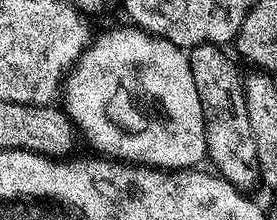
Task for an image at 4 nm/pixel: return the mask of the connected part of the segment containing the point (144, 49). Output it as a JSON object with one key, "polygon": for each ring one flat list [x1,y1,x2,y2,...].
{"polygon":[[136,26,129,28,113,28,96,37,93,43,85,49,85,53,68,73,67,83,63,88,63,100,65,96,64,111,69,113,69,119,73,121,76,131,81,132,89,139,90,144,101,152,106,152,106,157,116,158,121,162,128,162,133,166,148,166,154,170,193,170,198,167,200,160,207,156,207,138,205,137,205,119,203,118,203,106,199,102,199,90,195,90,195,78,191,78,191,66,189,57,182,49,176,48,171,42,160,40,157,36,151,36,148,32,141,31]]}

